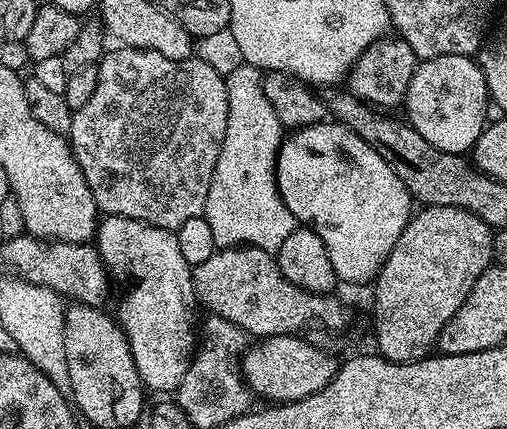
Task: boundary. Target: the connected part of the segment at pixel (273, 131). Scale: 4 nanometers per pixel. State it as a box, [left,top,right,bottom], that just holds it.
[203,65,299,253]

